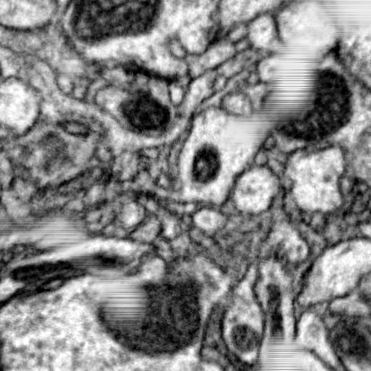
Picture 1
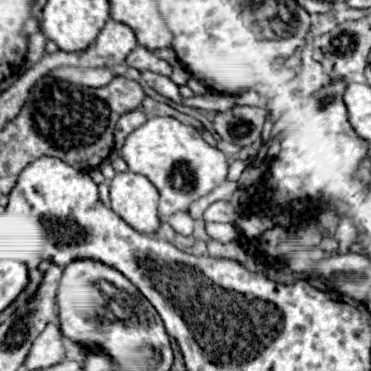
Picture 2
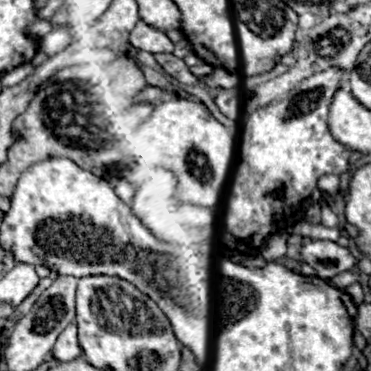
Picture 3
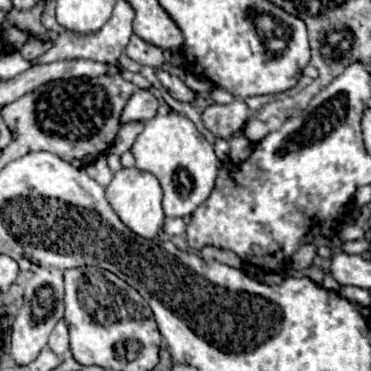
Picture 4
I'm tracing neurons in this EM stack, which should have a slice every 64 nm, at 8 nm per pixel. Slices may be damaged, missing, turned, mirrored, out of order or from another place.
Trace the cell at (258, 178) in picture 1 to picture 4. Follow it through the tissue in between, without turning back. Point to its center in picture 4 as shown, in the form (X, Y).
(137, 196)

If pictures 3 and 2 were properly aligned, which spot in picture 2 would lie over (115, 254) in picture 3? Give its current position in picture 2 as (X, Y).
(99, 247)

